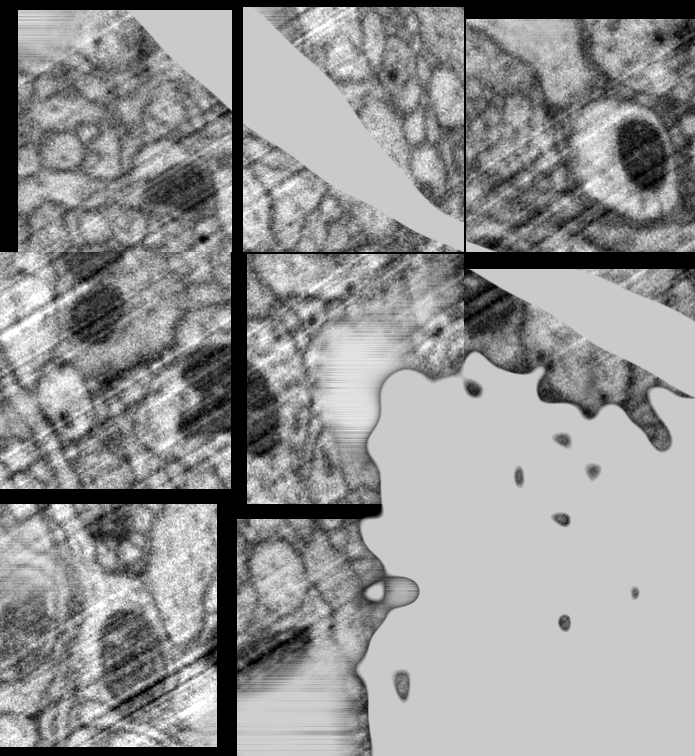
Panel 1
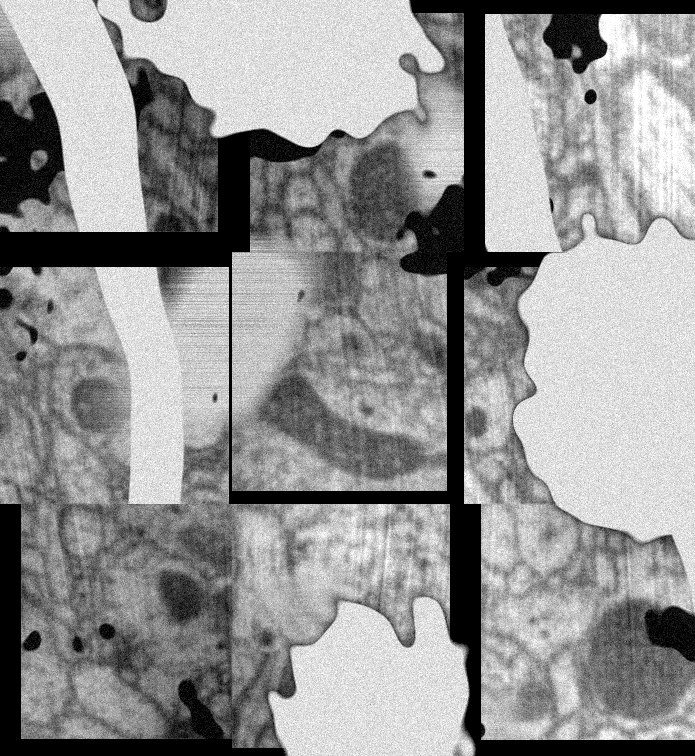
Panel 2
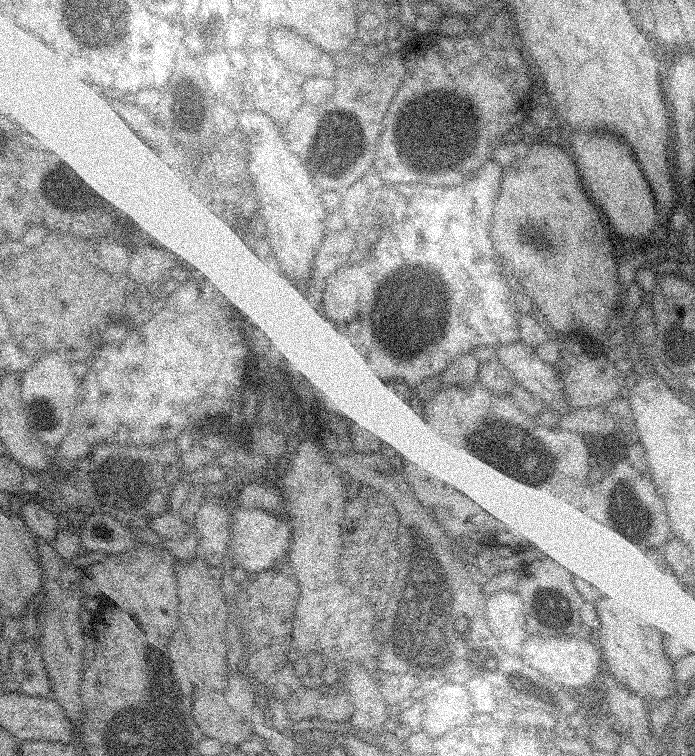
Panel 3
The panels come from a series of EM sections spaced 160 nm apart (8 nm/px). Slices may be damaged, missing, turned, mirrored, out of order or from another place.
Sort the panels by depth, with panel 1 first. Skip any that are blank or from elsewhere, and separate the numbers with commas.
1, 3, 2

